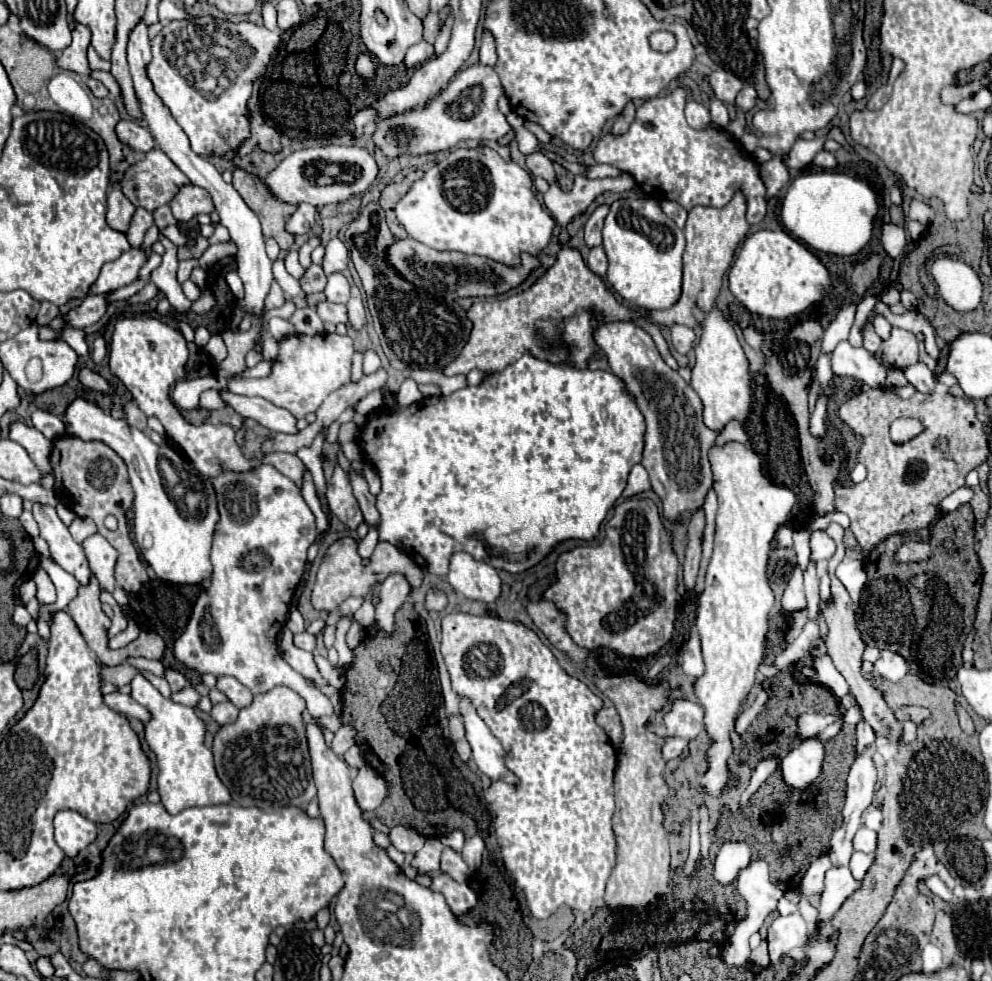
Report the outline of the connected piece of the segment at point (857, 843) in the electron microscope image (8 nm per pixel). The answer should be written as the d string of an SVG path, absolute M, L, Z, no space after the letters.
M862 826L856 836L854 836L854 850L860 850L864 854L870 854L872 852L872 842L874 842L874 836L872 830L868 830L866 826Z

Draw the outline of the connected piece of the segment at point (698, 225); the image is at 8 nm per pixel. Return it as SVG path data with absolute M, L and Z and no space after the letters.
M738 190L734 198L724 208L706 208L706 206L694 206L688 212L688 220L684 226L686 234L686 250L684 250L684 282L682 282L682 296L680 300L666 310L654 310L650 312L650 320L662 326L670 324L688 325L690 328L698 326L692 308L698 304L702 310L710 310L714 306L714 300L720 292L722 278L728 272L736 246L744 240L748 234L750 224L746 222L746 198Z

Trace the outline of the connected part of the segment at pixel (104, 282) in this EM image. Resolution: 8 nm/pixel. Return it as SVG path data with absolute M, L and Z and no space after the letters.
M130 248L124 252L118 260L104 264L98 280L92 284L90 294L106 294L110 290L118 290L122 286L128 286L138 276L138 270L146 264L146 250Z

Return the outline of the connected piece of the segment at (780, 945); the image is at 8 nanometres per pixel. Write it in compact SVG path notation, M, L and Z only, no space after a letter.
M798 912L790 916L778 916L768 930L768 948L772 964L780 962L780 958L790 950L804 946L806 940L808 940L808 926Z

